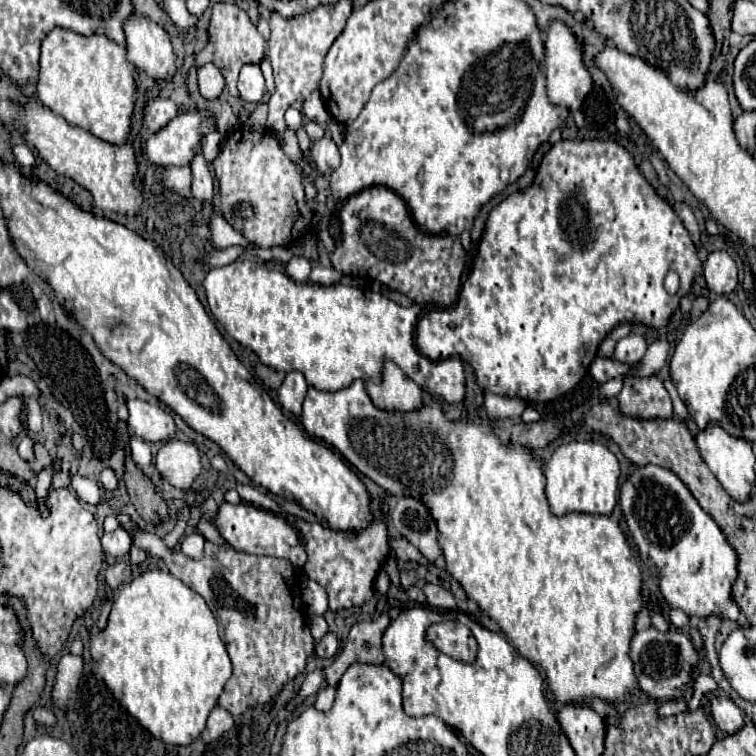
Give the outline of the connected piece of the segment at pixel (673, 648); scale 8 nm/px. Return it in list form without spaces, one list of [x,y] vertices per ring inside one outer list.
[[[650,626],[648,630],[634,634],[630,648],[638,684],[650,698],[658,702],[678,700],[686,694],[686,690],[690,690],[692,674],[698,670],[698,650],[682,630],[670,626],[668,632],[658,632],[654,626]]]

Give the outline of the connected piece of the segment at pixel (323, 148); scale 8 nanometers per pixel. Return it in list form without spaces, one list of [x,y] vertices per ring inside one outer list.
[[[326,134],[324,138],[316,140],[312,146],[312,160],[318,170],[322,172],[332,172],[340,166],[340,152],[336,142]]]

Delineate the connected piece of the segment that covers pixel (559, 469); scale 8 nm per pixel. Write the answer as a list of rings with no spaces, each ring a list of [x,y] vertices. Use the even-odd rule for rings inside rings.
[[[564,442],[560,444],[544,468],[546,498],[554,516],[566,516],[570,512],[604,514],[610,516],[618,500],[618,476],[620,466],[616,456],[598,442]]]

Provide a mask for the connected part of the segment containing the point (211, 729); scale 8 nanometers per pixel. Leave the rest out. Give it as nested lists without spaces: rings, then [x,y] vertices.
[[[216,706],[210,716],[208,716],[208,724],[202,732],[202,740],[208,744],[208,742],[214,742],[216,738],[220,738],[224,732],[228,732],[234,724],[234,718],[230,716],[230,712],[226,712],[224,708]]]

